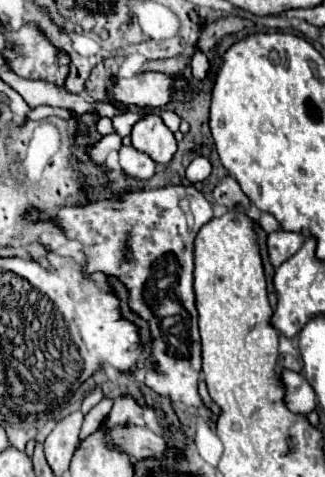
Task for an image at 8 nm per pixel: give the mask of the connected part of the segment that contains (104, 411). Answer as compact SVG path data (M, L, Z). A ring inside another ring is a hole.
M105 397L105 399L101 399L101 401L85 415L85 423L83 423L83 429L81 429L81 439L85 439L87 435L91 435L91 433L101 425L101 421L109 415L111 407L113 407L113 399Z

